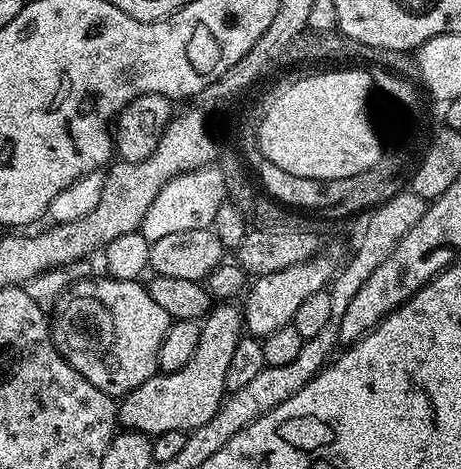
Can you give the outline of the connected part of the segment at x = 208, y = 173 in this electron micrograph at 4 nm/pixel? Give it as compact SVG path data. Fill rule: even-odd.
M206 167L171 179L155 195L155 203L147 207L147 215L143 219L139 232L152 243L163 239L163 235L171 235L175 231L195 231L208 229L215 219L215 211L226 204L225 175L220 168Z

